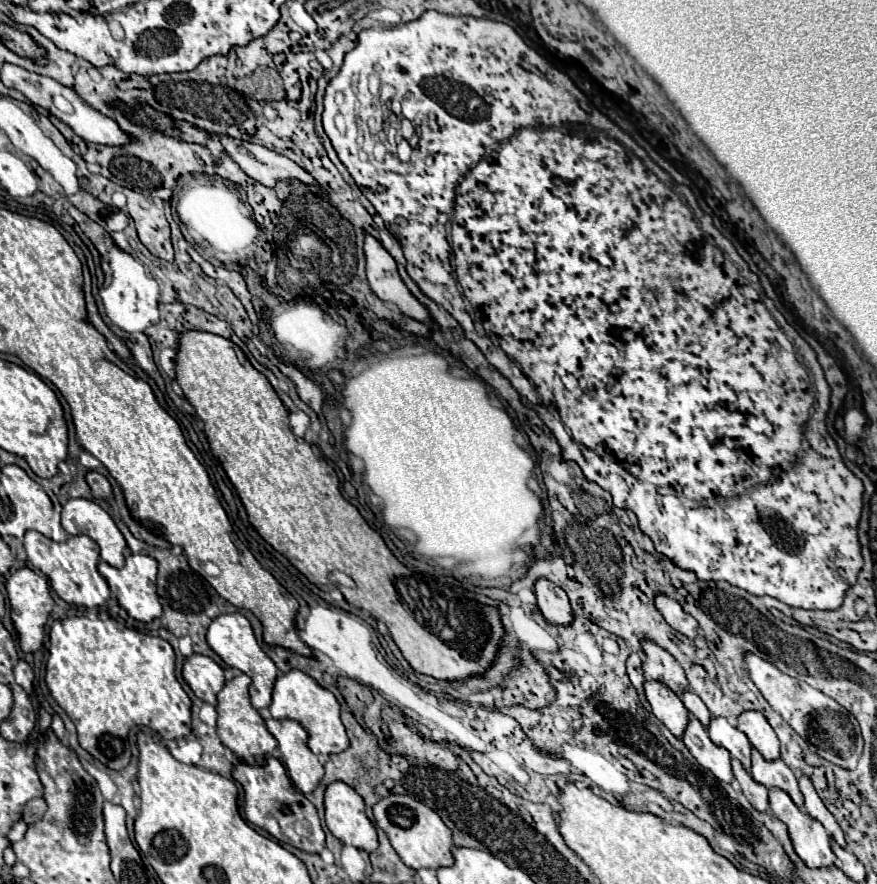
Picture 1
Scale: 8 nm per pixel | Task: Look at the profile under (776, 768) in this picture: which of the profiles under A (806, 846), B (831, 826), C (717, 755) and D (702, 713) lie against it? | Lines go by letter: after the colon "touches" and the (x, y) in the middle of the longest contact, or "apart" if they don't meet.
A: touches (789, 796)
B: touches (801, 792)
C: apart
D: apart

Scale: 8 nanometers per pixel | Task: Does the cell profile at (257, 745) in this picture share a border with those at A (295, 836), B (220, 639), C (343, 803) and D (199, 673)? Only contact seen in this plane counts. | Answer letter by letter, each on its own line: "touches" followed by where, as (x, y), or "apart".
A: touches (254, 765)
B: touches (249, 688)
C: apart
D: touches (220, 691)

